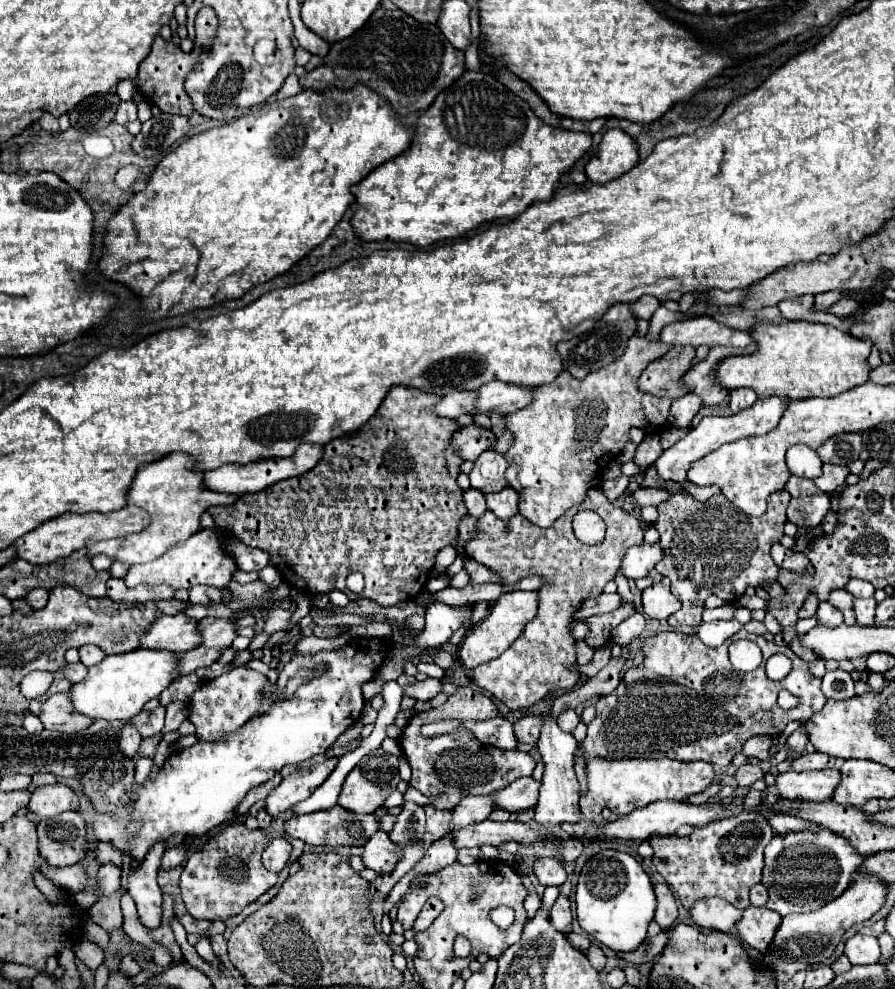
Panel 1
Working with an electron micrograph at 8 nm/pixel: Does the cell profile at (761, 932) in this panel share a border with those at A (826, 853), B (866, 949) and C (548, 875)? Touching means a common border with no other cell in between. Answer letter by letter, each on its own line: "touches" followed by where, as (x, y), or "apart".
A: touches (773, 911)
B: apart
C: apart

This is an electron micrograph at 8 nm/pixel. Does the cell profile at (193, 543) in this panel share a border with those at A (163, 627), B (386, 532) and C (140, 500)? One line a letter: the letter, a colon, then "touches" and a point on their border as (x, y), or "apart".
A: apart
B: touches (226, 528)
C: touches (167, 551)

